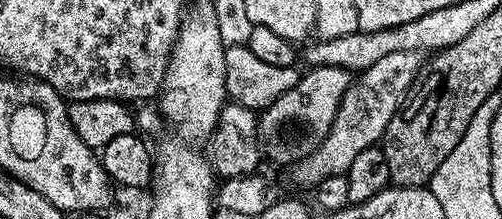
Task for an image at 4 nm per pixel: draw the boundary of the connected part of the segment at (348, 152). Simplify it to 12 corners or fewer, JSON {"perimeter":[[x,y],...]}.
{"perimeter":[[399,50],[360,72],[329,136],[290,168],[313,189],[382,140],[422,67]]}

